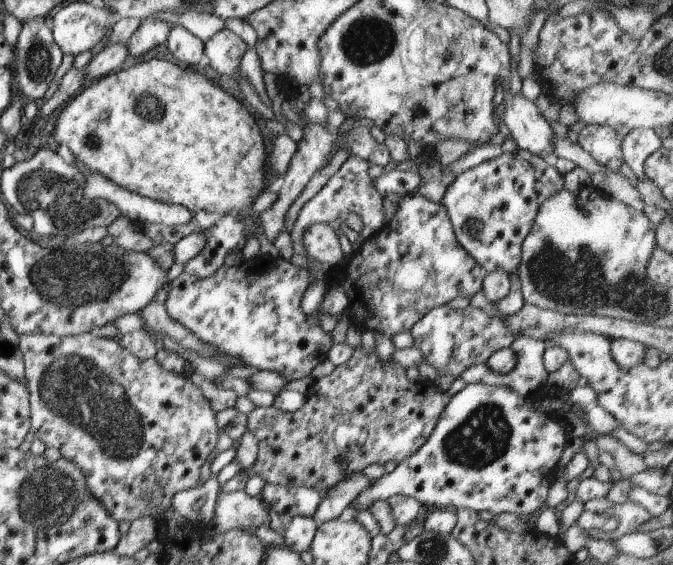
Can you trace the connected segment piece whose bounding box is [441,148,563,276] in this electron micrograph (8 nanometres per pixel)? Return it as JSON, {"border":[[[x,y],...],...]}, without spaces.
{"border":[[[517,149],[512,153],[501,153],[488,161],[483,161],[472,168],[461,172],[456,178],[446,182],[445,192],[441,203],[449,217],[453,234],[461,248],[467,252],[475,262],[488,272],[503,270],[511,276],[519,268],[521,260],[521,244],[523,238],[529,234],[531,224],[537,216],[539,204],[557,194],[563,186],[563,175],[559,174],[551,161],[544,161],[526,150]]]}

